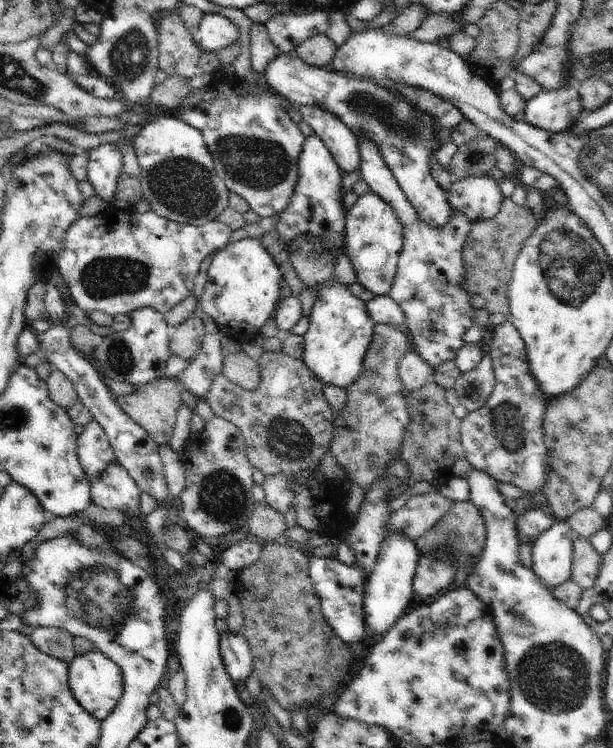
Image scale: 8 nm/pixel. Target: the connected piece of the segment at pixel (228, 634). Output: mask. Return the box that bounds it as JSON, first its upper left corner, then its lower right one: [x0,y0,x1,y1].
[219,630,253,682]

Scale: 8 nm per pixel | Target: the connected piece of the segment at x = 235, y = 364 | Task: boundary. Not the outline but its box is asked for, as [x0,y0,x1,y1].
[221,348,261,392]

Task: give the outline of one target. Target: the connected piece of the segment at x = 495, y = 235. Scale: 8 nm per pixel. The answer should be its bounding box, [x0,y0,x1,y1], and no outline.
[463,197,540,316]

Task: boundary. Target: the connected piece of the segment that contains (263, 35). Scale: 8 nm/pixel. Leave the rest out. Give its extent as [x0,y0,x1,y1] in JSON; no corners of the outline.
[249,22,280,77]

